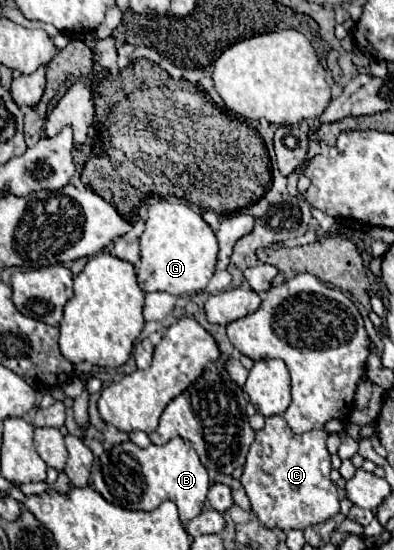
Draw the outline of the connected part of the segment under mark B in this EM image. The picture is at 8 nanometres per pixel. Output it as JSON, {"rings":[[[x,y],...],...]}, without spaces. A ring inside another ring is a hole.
{"rings":[[[175,437],[165,445],[151,445],[147,449],[141,449],[131,441],[113,445],[111,451],[99,457],[99,469],[95,471],[91,485],[107,501],[135,511],[153,511],[169,499],[177,505],[179,519],[187,523],[203,511],[209,479],[207,469],[201,465],[193,445],[181,437]]]}

